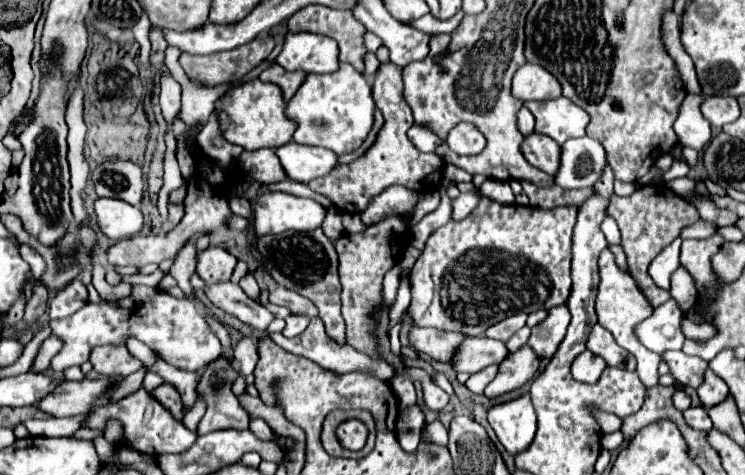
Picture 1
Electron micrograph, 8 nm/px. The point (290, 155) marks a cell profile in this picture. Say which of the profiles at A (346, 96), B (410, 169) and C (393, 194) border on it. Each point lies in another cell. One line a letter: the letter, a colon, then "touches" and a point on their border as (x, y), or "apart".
A: touches (316, 145)
B: touches (323, 176)
C: apart

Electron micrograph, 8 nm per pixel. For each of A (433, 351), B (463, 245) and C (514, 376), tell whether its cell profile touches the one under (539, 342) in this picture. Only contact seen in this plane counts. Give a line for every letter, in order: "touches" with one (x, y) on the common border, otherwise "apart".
A: apart
B: touches (555, 306)
C: touches (534, 351)

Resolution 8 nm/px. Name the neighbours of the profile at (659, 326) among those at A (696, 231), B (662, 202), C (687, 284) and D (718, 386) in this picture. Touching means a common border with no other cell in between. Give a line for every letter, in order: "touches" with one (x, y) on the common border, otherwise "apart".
A: apart
B: touches (661, 304)
C: touches (679, 305)
D: apart

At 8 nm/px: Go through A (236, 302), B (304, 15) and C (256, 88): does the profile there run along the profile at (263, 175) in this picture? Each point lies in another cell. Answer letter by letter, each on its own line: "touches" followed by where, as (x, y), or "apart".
A: apart
B: apart
C: touches (259, 148)

